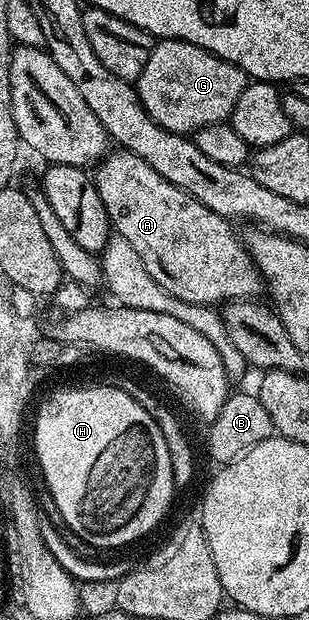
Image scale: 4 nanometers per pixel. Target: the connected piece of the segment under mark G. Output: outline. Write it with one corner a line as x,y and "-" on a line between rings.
163,38
154,41
151,56
139,72
137,95
151,120
172,134
192,135
204,126
224,123
251,79
235,64
190,42

